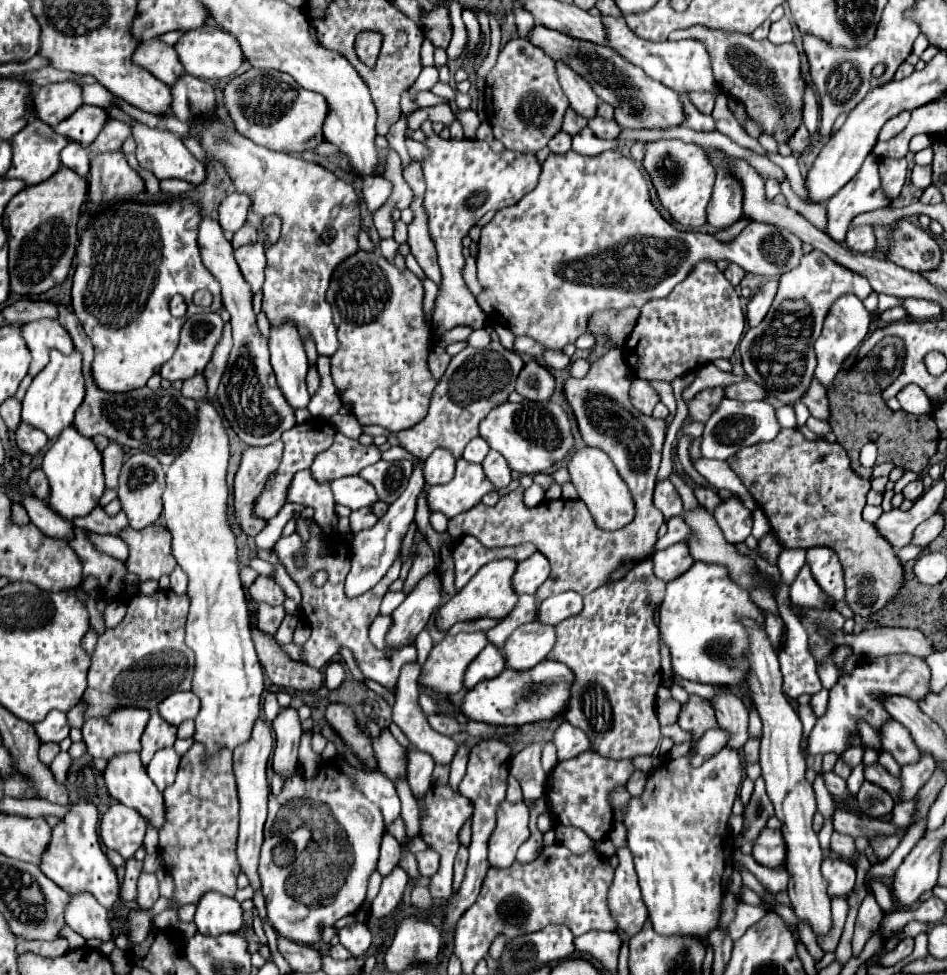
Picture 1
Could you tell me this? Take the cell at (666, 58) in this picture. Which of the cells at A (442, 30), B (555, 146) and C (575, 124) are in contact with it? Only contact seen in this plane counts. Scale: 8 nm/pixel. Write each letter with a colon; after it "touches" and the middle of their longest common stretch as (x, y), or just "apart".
A: apart
B: apart
C: apart

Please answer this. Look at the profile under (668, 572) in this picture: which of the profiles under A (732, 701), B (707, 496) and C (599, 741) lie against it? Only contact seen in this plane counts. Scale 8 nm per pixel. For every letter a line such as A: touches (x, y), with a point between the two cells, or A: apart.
A: apart
B: apart
C: touches (654, 574)

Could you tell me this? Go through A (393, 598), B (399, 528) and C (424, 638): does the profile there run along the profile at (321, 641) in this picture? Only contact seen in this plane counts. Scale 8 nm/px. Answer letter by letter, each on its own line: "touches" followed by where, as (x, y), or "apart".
A: touches (380, 602)
B: touches (349, 571)
C: touches (416, 651)

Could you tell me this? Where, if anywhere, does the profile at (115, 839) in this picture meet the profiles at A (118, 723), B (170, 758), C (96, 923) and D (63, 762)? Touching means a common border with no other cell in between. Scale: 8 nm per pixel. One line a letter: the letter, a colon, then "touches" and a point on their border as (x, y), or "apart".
A: apart
B: apart
C: apart
D: apart

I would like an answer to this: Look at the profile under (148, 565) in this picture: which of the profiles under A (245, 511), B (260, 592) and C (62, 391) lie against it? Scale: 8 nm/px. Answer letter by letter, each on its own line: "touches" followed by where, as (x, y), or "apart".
A: apart
B: apart
C: apart

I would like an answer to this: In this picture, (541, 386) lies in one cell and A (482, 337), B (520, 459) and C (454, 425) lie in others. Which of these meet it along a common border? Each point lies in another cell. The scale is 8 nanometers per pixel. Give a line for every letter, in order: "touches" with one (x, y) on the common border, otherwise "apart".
A: apart
B: touches (536, 401)
C: touches (518, 374)

